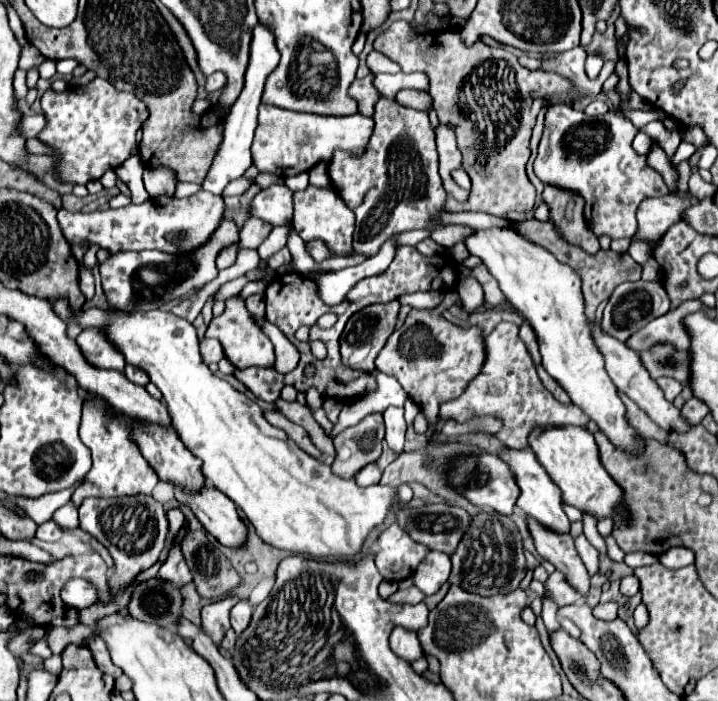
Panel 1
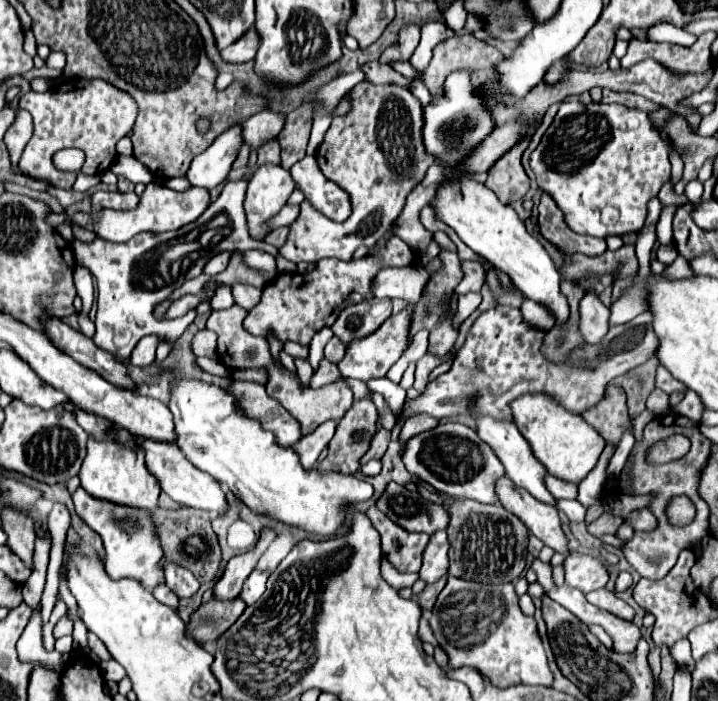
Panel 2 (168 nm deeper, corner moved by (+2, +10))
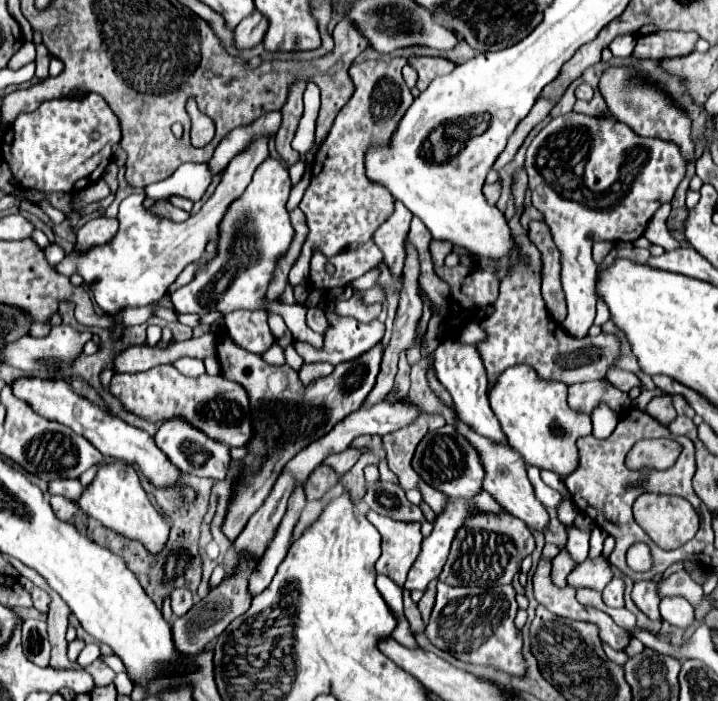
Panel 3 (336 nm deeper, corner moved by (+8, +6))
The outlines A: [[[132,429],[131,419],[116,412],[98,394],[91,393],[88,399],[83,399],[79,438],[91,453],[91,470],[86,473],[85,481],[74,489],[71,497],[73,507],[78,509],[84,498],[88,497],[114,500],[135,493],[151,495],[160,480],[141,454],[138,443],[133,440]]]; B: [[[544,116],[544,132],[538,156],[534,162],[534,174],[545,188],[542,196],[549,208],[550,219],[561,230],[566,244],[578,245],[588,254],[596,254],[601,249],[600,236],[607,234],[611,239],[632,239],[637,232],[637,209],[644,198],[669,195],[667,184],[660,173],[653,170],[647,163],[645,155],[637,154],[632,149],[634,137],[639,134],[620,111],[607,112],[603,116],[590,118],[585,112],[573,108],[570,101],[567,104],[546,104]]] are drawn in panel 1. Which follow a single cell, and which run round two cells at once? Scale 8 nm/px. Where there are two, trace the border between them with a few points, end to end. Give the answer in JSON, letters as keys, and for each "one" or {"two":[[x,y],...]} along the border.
{"A":"one","B":{"two":[[545,184],[552,183],[577,192],[584,201],[583,218],[591,230],[599,236]]}}

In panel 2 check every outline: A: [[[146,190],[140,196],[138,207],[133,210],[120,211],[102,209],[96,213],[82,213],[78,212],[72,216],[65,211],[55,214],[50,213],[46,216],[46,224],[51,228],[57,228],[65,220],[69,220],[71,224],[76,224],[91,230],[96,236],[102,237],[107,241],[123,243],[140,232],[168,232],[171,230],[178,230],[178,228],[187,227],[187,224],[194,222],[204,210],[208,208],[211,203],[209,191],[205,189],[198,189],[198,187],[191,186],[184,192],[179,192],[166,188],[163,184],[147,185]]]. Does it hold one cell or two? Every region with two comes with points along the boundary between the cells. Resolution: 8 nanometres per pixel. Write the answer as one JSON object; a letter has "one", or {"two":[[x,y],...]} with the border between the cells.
{"A":"one"}

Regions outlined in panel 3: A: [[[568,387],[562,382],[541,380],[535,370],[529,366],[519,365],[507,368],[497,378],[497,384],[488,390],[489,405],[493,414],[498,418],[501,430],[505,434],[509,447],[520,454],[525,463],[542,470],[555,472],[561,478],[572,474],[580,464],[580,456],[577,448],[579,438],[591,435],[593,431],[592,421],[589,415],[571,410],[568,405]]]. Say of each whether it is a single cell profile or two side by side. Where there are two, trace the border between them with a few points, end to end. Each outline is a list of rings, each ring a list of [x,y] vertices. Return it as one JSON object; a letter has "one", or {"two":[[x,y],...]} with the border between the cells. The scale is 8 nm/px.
{"A":"one"}

